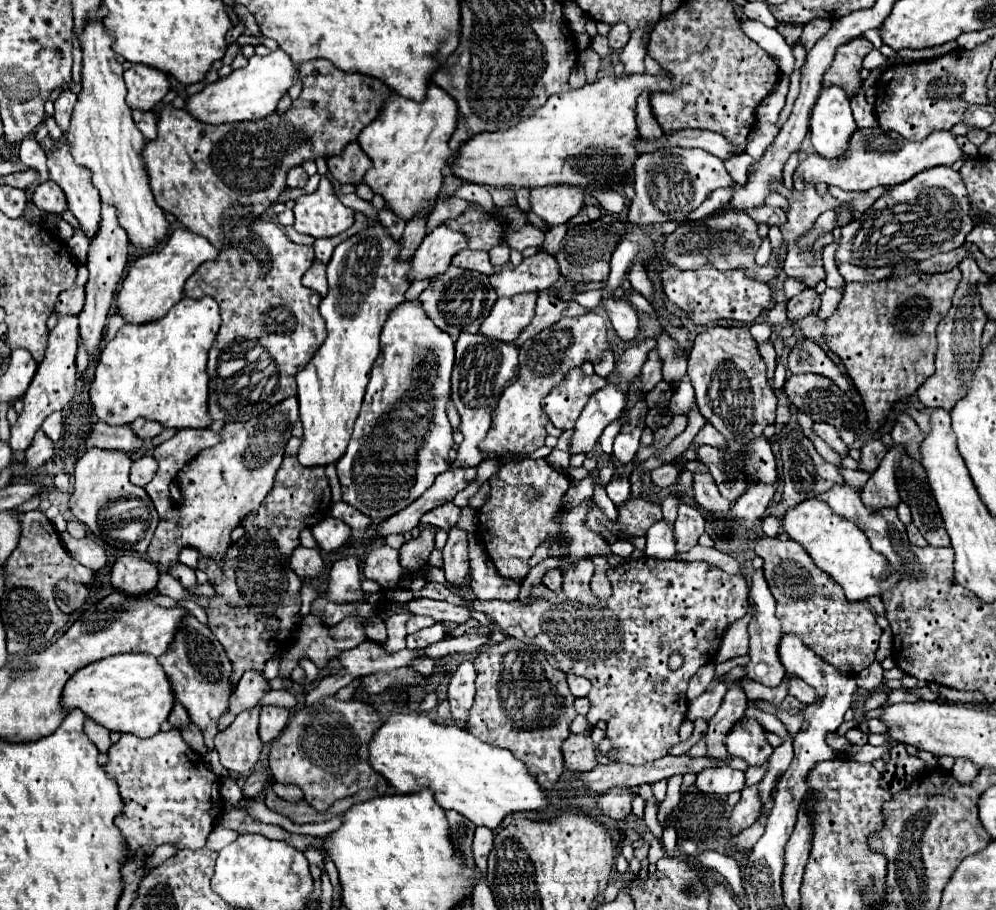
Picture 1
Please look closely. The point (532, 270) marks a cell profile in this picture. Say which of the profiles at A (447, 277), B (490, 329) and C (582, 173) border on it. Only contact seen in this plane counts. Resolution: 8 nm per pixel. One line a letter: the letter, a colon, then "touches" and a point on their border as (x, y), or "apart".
A: touches (492, 286)
B: touches (519, 293)
C: apart

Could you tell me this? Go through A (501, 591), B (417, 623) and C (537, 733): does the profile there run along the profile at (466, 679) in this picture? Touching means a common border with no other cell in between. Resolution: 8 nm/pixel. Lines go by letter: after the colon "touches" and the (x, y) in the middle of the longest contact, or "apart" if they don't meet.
A: apart
B: apart
C: touches (474, 694)

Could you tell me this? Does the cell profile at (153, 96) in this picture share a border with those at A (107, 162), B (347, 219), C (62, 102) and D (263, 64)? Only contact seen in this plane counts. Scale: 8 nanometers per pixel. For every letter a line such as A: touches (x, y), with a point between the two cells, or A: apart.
A: touches (126, 91)
B: apart
C: apart
D: apart

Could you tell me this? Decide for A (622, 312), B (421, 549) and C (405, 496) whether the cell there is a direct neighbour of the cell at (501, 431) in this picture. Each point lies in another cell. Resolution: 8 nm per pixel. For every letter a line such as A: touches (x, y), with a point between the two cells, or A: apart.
A: touches (608, 322)
B: apart
C: apart

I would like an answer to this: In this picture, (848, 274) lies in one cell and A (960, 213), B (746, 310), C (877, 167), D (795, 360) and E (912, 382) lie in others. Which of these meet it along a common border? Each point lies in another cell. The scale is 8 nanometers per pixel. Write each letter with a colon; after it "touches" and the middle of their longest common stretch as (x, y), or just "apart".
A: touches (861, 265)
B: apart
C: apart
D: apart
E: touches (873, 281)

